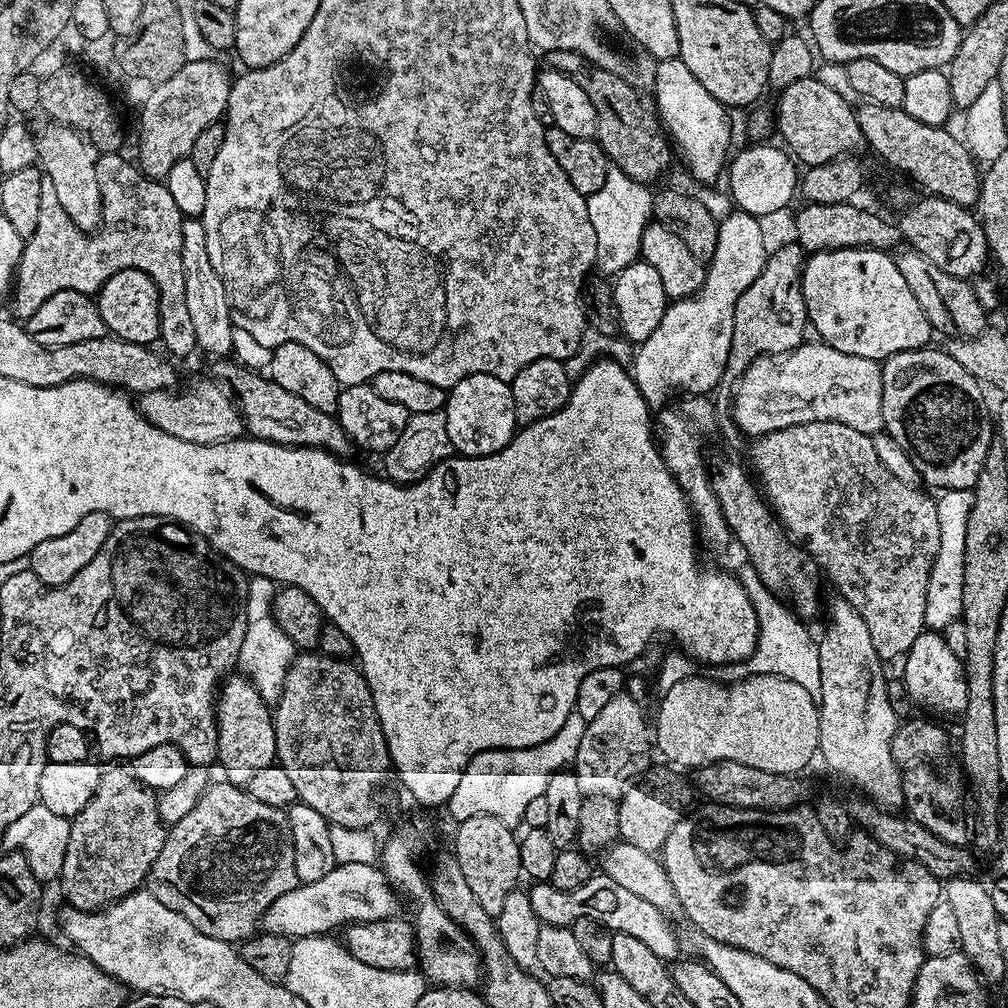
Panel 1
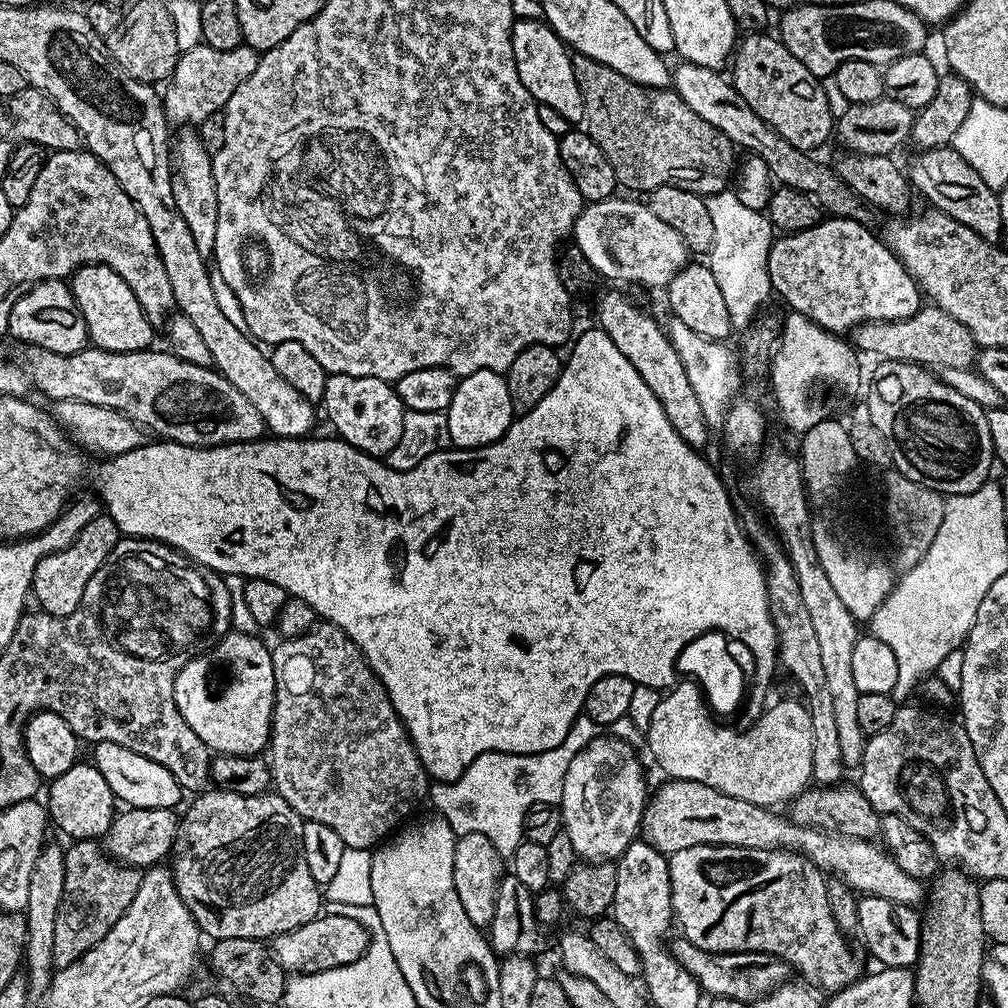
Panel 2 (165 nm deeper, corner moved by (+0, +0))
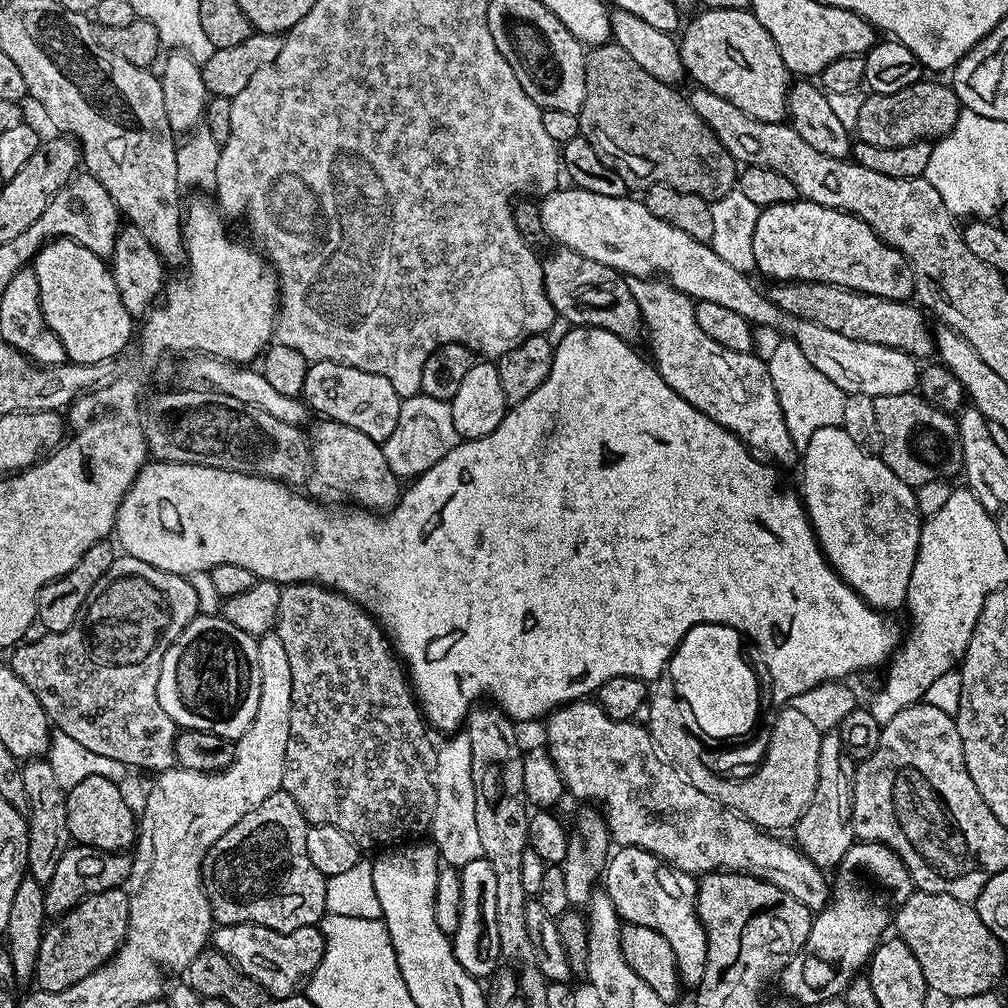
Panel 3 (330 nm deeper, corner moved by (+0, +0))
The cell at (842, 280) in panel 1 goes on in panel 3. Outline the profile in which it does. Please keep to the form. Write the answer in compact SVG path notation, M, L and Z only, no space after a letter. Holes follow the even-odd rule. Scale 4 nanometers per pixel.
M797 198L759 209L753 248L755 271L769 276L772 282L809 280L837 284L901 302L907 301L916 290L916 280L902 253L878 238L857 216L818 206L813 200Z

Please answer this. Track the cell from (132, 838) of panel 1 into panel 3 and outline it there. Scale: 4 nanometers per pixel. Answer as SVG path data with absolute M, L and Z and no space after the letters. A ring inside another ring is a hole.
M124 888L102 890L98 894L79 900L69 912L53 919L44 929L42 946L38 946L38 962L34 984L41 992L61 992L86 978L86 974L94 974L109 958L115 954L124 943L128 932L128 894Z

